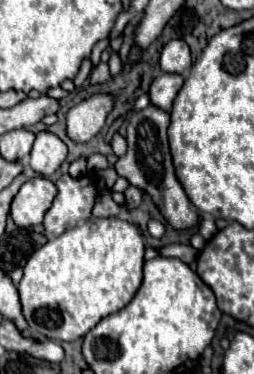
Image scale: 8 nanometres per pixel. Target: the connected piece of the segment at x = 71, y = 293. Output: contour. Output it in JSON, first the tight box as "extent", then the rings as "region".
{"extent":[17,217,145,341],"region":[[[91,217],[87,219],[87,223],[81,223],[75,229],[69,229],[63,235],[47,241],[28,257],[23,267],[23,279],[17,285],[23,305],[23,317],[29,329],[55,341],[75,341],[83,337],[103,317],[117,313],[135,297],[143,281],[143,253],[145,243],[137,225],[119,217]]]}

